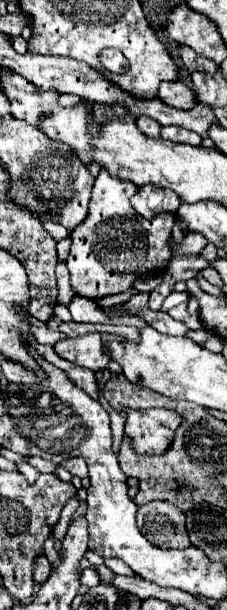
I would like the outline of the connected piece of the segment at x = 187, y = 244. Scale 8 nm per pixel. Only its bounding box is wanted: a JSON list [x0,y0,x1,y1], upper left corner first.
[168,232,208,256]

